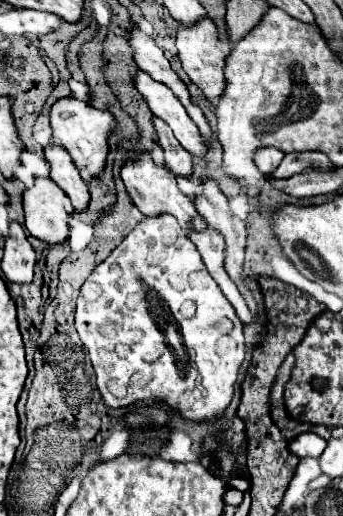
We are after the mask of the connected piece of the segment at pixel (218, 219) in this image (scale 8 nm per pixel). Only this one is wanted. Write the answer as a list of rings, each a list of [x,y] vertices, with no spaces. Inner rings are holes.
[[[213,177],[201,179],[201,193],[193,195],[193,205],[195,205],[197,213],[199,213],[207,223],[211,223],[215,229],[221,231],[221,235],[223,235],[223,239],[225,239],[225,271],[227,271],[229,277],[237,283],[237,287],[239,287],[239,291],[243,293],[247,305],[249,305],[249,309],[251,309],[251,313],[257,315],[257,303],[253,301],[249,289],[247,289],[245,283],[241,281],[241,267],[243,267],[243,259],[245,259],[245,237],[247,237],[245,223],[243,223],[239,217],[235,217],[235,213],[233,213],[231,207],[229,207],[229,199],[221,193],[221,189],[219,189],[219,185],[217,185],[217,181],[215,181]]]

